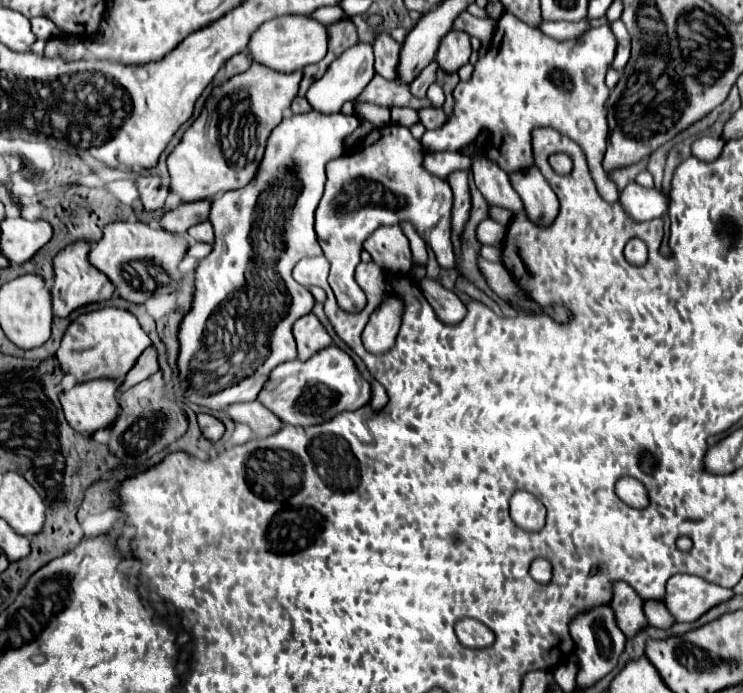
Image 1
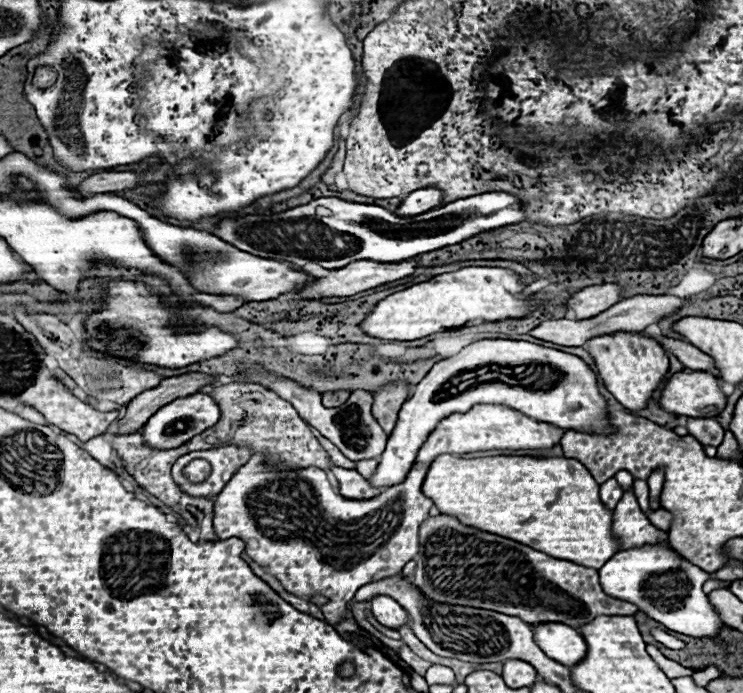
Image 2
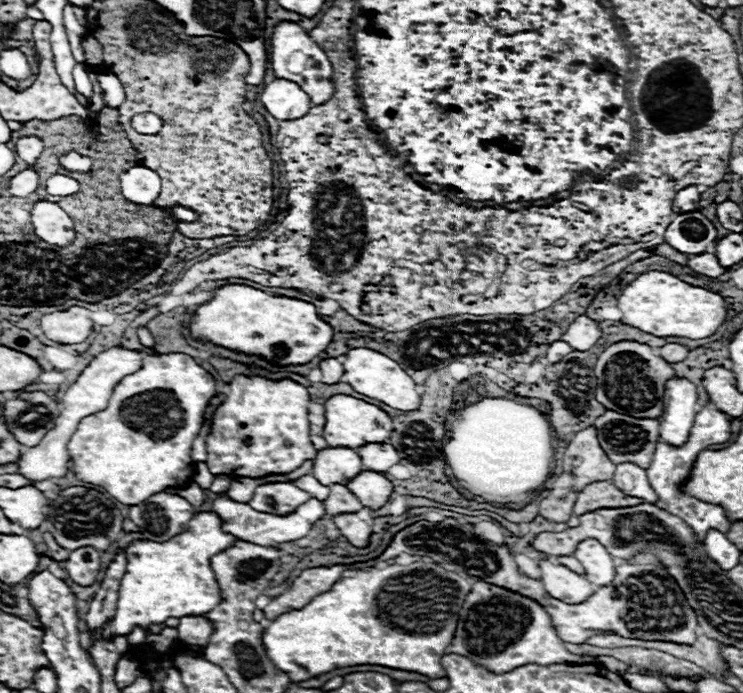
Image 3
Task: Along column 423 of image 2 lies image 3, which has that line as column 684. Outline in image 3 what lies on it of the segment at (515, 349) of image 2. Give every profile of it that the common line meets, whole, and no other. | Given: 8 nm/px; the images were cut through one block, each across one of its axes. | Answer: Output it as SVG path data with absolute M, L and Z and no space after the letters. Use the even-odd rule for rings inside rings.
M672 378L664 392L664 414L660 416L660 438L670 446L684 446L696 416L696 386L682 378Z

